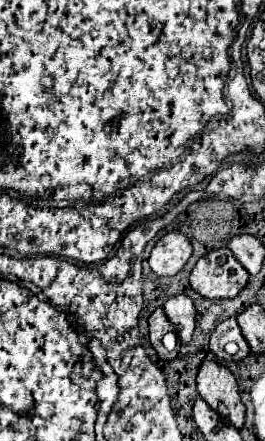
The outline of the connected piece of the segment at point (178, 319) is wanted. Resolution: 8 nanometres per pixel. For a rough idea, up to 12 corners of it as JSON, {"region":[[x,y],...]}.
{"region":[[186,294],[164,304],[180,344],[188,344],[196,328],[196,308]]}

